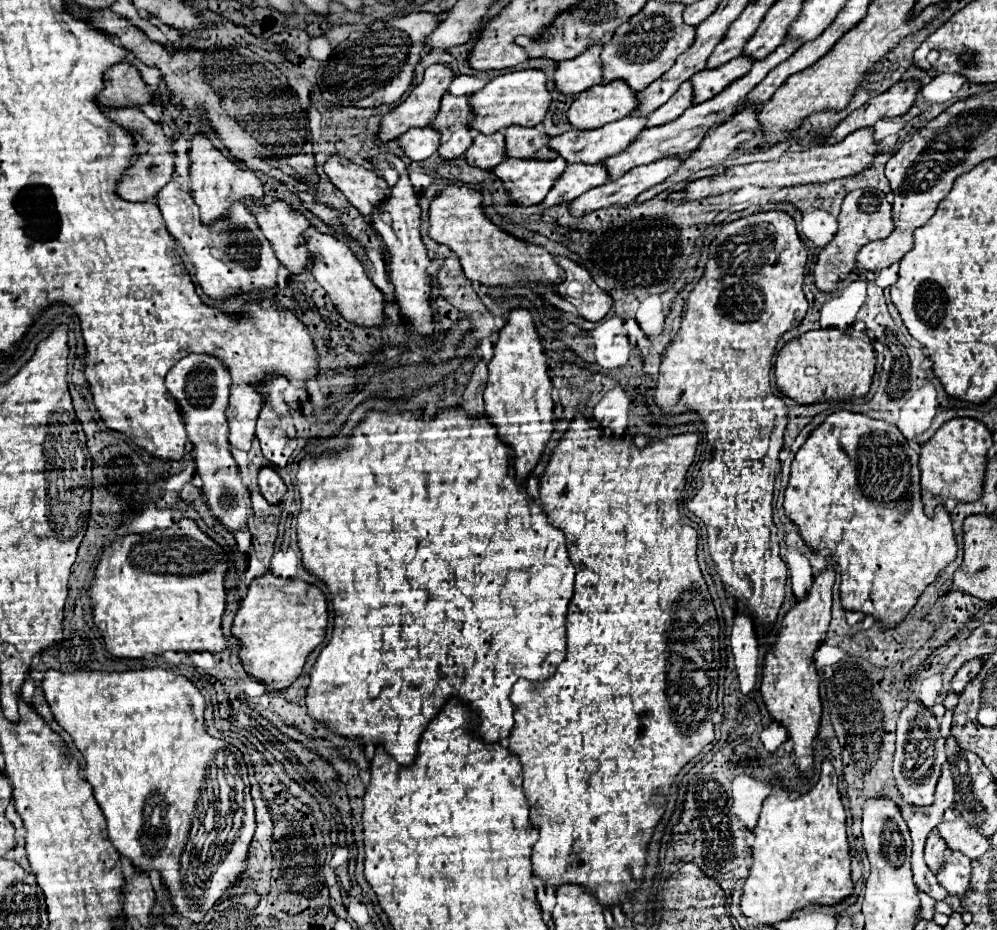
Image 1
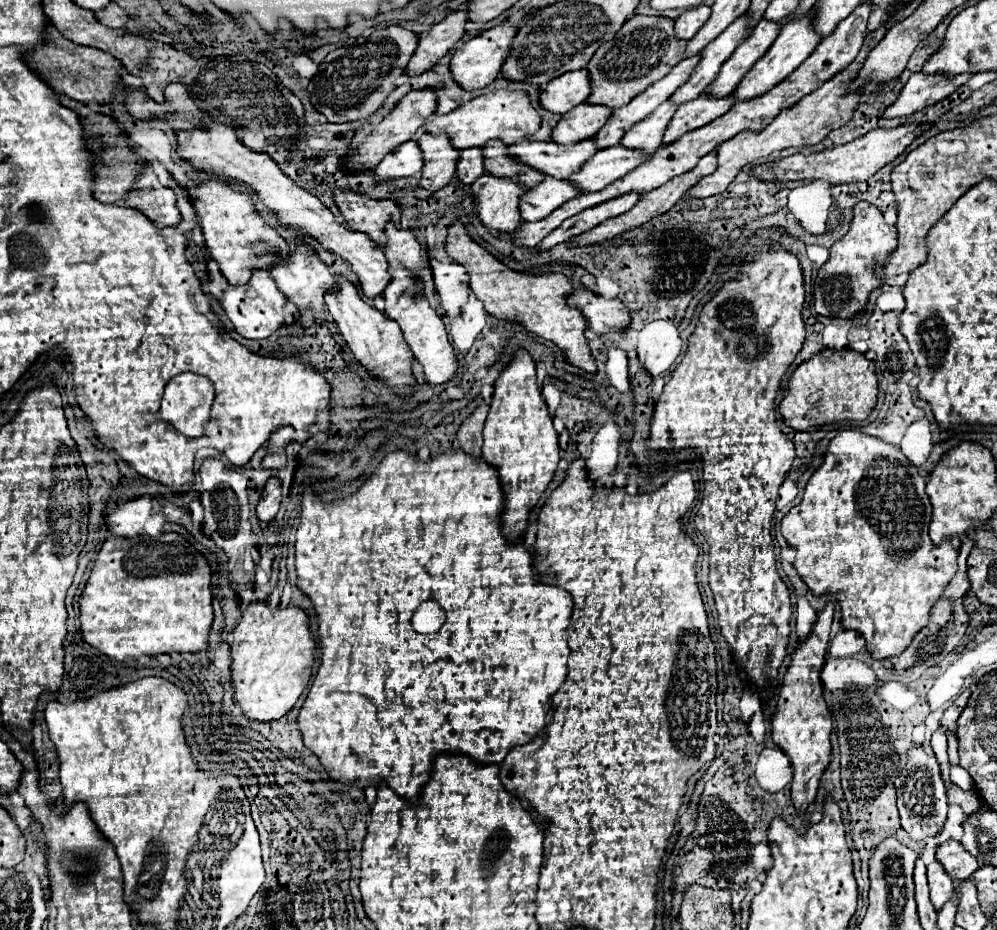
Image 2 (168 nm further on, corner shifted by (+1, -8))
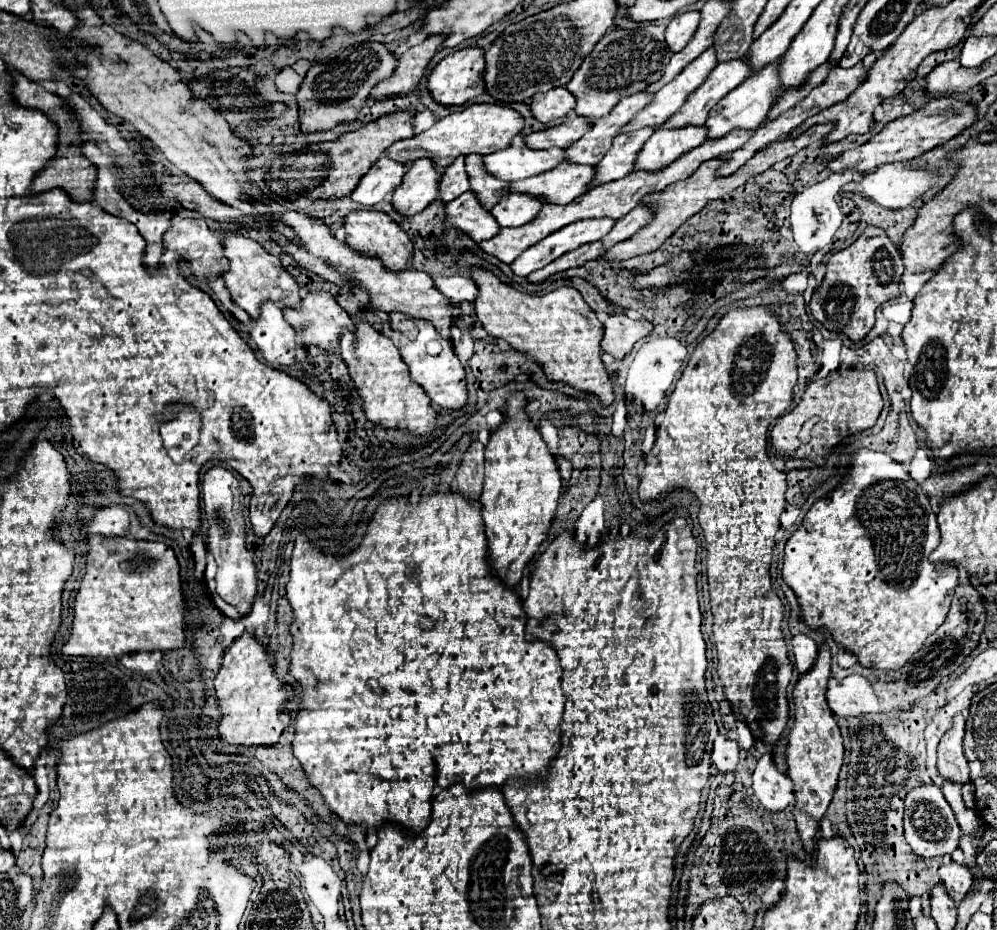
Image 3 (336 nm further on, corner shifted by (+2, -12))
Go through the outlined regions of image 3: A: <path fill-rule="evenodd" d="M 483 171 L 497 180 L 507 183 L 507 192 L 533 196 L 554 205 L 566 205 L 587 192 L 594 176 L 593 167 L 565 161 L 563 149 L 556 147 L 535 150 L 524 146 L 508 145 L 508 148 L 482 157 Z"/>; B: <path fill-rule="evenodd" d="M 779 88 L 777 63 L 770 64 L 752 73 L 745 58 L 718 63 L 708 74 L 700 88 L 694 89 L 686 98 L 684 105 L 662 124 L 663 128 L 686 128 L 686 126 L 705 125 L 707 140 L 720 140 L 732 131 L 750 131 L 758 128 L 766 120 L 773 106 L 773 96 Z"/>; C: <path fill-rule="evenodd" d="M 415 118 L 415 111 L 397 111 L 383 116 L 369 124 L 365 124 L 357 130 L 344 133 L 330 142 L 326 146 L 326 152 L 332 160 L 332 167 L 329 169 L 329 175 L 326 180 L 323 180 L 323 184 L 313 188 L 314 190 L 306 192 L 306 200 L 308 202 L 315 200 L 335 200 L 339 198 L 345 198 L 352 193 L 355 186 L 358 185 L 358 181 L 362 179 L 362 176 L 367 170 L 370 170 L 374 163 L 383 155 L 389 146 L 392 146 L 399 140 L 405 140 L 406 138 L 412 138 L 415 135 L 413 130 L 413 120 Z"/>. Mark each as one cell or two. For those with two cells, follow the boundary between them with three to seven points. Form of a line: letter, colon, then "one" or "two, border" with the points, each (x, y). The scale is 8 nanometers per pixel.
A: two, border (564, 162), (560, 162), (535, 175), (529, 175), (507, 183)
B: two, border (753, 73), (731, 89), (709, 111), (704, 122), (705, 124)
C: one

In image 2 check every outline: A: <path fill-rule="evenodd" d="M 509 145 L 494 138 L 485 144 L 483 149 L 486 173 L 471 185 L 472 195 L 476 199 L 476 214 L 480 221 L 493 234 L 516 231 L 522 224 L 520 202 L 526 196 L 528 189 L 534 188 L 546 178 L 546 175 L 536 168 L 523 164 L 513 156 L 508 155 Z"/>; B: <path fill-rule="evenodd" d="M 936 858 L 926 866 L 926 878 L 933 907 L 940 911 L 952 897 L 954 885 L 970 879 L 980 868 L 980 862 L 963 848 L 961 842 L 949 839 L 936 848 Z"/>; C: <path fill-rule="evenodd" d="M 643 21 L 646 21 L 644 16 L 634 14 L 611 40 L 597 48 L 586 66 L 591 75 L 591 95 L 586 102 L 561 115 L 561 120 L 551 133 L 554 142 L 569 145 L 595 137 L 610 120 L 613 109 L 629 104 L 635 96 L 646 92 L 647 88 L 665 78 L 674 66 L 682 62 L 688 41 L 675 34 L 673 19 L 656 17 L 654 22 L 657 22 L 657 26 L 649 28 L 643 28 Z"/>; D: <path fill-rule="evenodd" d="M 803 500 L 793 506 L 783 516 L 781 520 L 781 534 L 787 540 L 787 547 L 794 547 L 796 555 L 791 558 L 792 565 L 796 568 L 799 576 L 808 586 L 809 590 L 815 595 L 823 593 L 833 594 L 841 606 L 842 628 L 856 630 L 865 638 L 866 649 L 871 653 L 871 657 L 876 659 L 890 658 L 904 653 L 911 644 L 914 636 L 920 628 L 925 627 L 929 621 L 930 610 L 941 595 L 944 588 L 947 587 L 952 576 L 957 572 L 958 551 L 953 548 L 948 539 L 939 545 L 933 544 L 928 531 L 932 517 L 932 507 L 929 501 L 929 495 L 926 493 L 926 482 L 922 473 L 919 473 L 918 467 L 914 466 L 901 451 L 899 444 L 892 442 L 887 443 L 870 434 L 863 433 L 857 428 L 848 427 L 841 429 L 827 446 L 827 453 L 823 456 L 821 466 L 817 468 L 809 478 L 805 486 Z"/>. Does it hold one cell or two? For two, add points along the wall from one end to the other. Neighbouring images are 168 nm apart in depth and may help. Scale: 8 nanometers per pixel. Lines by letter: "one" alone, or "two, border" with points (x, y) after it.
A: two, border (486, 173), (515, 179), (522, 182), (528, 188)
B: two, border (937, 858), (946, 874), (955, 883)
C: two, border (586, 102), (602, 103), (612, 109)
D: one

